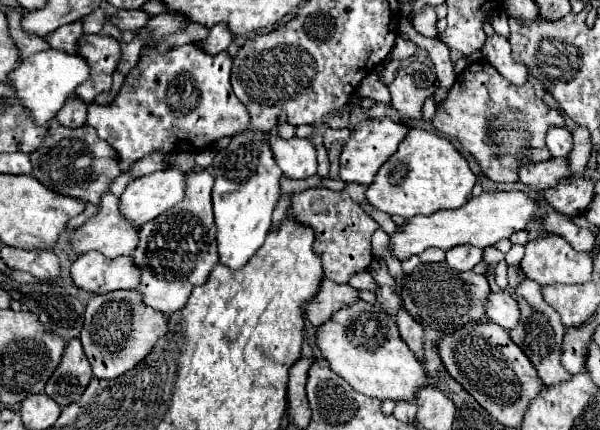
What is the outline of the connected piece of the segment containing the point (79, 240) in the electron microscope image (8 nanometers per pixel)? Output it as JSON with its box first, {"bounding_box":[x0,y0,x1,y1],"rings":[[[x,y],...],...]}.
{"bounding_box":[70,192,138,258],"rings":[[[106,192],[104,196],[100,196],[98,212],[90,220],[86,220],[80,228],[74,230],[74,234],[70,236],[70,244],[72,244],[72,250],[78,256],[90,252],[90,250],[100,252],[106,258],[132,256],[134,254],[134,246],[138,244],[138,230],[130,228],[130,224],[120,216],[120,212],[118,212],[118,196]]]}

